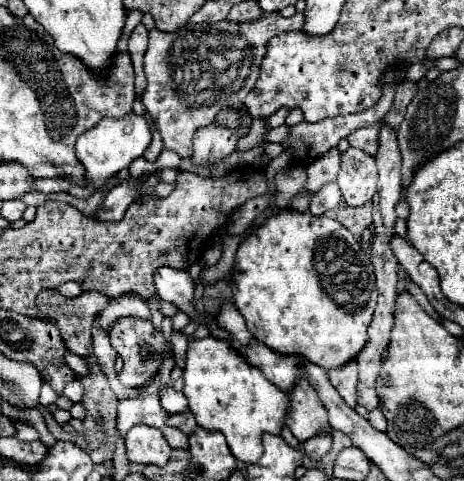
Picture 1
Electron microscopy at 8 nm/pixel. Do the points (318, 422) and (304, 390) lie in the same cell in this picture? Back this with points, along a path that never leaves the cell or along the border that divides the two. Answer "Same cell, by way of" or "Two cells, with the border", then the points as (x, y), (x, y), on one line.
Same cell, by way of (311, 405)

